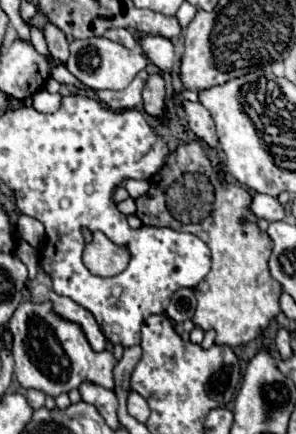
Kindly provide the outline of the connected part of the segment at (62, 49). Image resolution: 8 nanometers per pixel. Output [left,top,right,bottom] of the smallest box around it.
[44,22,68,64]

